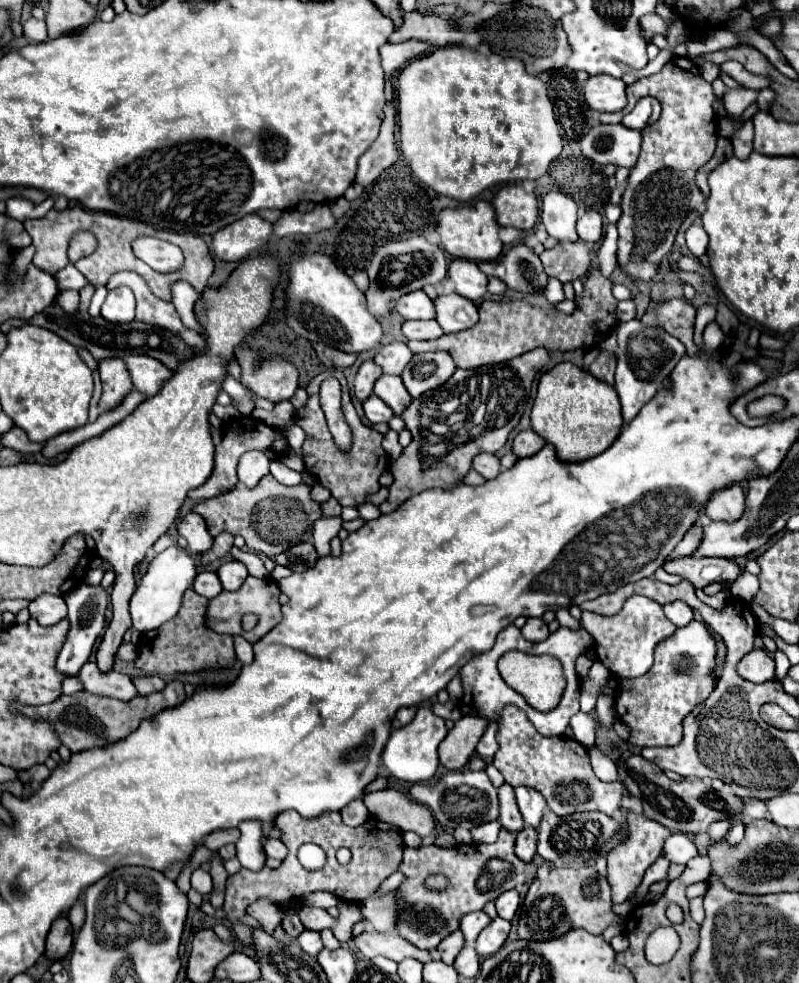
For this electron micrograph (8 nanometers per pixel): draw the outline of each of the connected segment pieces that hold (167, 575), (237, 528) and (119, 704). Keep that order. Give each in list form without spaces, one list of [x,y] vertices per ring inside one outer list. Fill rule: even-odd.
[[[167,547],[163,553],[159,553],[149,563],[147,573],[143,575],[137,591],[131,597],[129,613],[131,613],[133,629],[139,633],[153,631],[153,629],[161,627],[165,621],[169,621],[171,617],[175,617],[181,607],[181,597],[183,597],[185,589],[193,583],[195,575],[197,575],[195,559],[187,551],[183,551],[179,547]]]
[[[265,475],[253,489],[237,483],[225,495],[217,495],[193,505],[191,511],[205,519],[205,525],[213,537],[217,537],[221,531],[241,535],[249,549],[265,553],[267,557],[279,555],[295,543],[311,541],[313,523],[321,517],[321,505],[309,497],[309,485],[285,487],[273,475]]]
[[[171,681],[163,691],[153,693],[149,697],[135,697],[131,701],[119,701],[111,697],[99,697],[91,695],[87,691],[79,691],[75,695],[61,695],[57,701],[37,707],[25,707],[25,715],[31,719],[47,719],[55,725],[59,739],[63,745],[67,745],[73,753],[81,753],[93,747],[107,747],[111,743],[117,743],[119,739],[125,739],[131,735],[143,719],[149,719],[157,715],[159,711],[177,707],[185,701],[185,689],[179,681]]]

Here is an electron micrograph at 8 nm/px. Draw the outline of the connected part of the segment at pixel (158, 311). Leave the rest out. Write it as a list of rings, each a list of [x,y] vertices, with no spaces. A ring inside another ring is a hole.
[[[115,273],[107,281],[106,288],[111,290],[120,285],[131,287],[133,293],[135,293],[135,299],[137,299],[137,317],[135,319],[137,321],[151,323],[151,325],[157,325],[157,327],[165,327],[169,331],[175,331],[191,347],[197,347],[197,349],[206,347],[205,341],[195,331],[187,329],[181,323],[181,319],[179,319],[179,315],[177,315],[177,311],[175,311],[175,307],[173,307],[171,301],[155,299],[155,295],[149,291],[149,287],[143,281],[143,277],[139,277],[137,273]]]

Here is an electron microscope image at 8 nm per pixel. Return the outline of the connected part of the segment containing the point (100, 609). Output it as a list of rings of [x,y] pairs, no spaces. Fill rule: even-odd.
[[[81,583],[79,587],[75,587],[75,591],[69,591],[65,597],[65,603],[69,607],[69,639],[63,643],[59,657],[57,657],[57,671],[65,673],[65,675],[77,675],[79,667],[83,667],[83,663],[87,663],[95,639],[99,637],[99,633],[105,627],[105,609],[109,605],[109,595],[107,589],[103,589],[101,585],[87,585]]]

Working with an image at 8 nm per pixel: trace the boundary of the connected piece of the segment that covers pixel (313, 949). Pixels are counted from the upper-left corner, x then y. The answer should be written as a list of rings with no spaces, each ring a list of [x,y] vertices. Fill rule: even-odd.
[[[303,931],[301,935],[299,935],[299,945],[301,945],[301,949],[307,953],[307,955],[319,955],[319,951],[323,949],[323,941],[321,941],[321,935],[319,935],[319,931]]]

